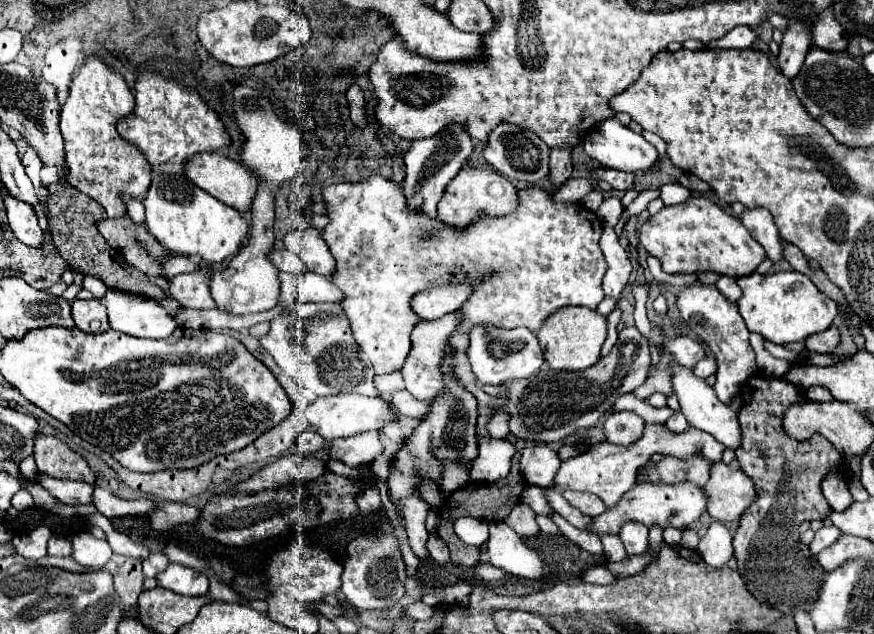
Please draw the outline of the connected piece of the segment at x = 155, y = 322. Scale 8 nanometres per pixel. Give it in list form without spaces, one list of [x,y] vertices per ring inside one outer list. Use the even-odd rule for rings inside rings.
[[[110,288],[102,302],[108,308],[108,324],[116,332],[138,338],[166,338],[178,328],[156,300]]]

